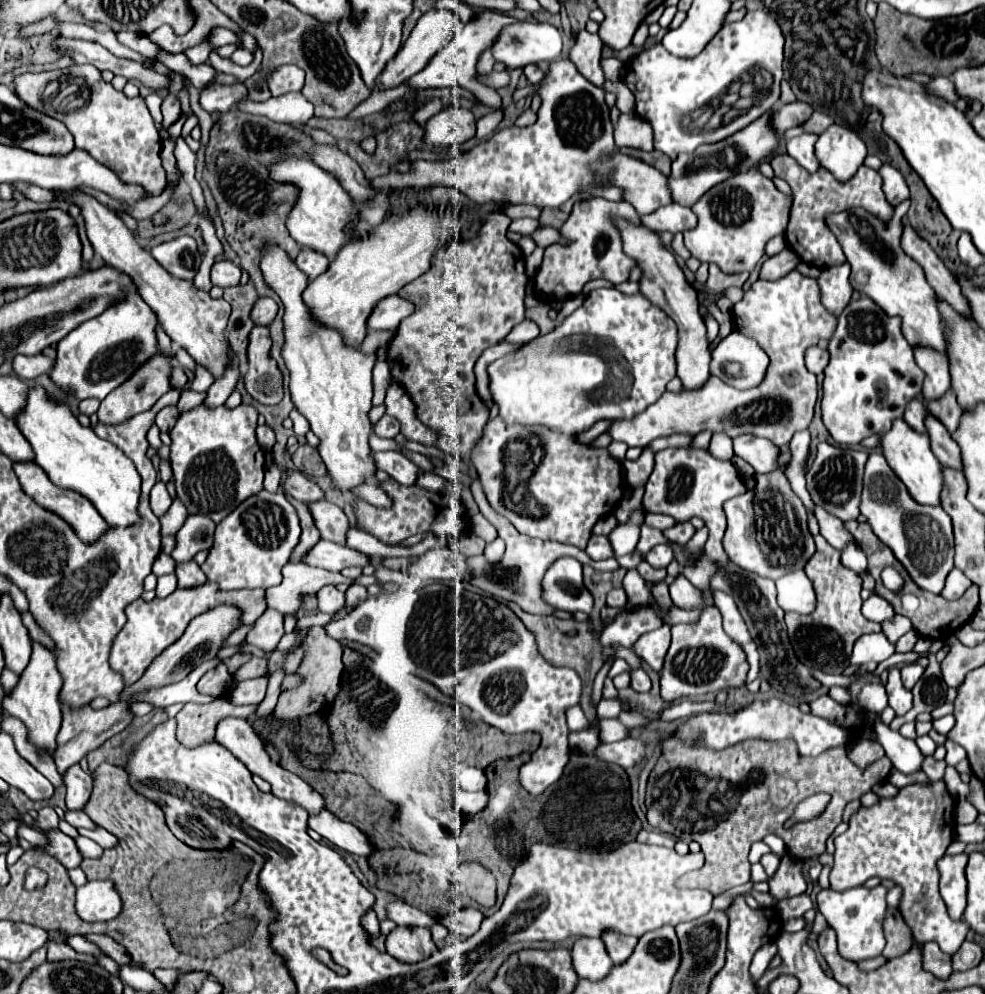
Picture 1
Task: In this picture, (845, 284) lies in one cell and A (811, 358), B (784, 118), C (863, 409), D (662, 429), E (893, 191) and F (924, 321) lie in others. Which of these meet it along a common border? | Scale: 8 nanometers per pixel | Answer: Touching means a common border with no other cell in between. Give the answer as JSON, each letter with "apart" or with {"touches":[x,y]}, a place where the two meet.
{"A":"apart","B":"apart","C":{"touches":[843,309]},"D":{"touches":[820,302]},"E":"apart","F":{"touches":[849,276]}}

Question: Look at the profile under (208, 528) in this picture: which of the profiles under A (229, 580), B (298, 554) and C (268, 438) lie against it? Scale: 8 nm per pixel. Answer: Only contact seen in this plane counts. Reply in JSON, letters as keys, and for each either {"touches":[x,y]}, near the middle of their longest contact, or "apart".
{"A":{"touches":[212,537]},"B":"apart","C":"apart"}

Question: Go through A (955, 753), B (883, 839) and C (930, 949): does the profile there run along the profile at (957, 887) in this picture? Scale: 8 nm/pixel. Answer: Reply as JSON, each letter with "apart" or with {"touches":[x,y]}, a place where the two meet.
{"A":"apart","B":{"touches":[940,892]},"C":"apart"}

